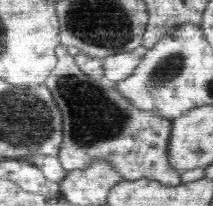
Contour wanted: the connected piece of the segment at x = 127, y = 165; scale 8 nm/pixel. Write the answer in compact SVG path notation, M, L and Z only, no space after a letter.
M59 44L56 50L57 64L50 72L45 84L51 91L51 96L61 109L63 119L63 144L61 144L59 158L65 170L81 171L87 169L96 161L107 161L124 180L157 180L163 185L182 185L181 175L173 165L170 165L169 136L171 136L172 122L165 116L157 115L156 112L145 111L131 104L129 99L117 91L116 83L101 78L91 78L83 73L77 66L73 56L67 52L64 44Z

